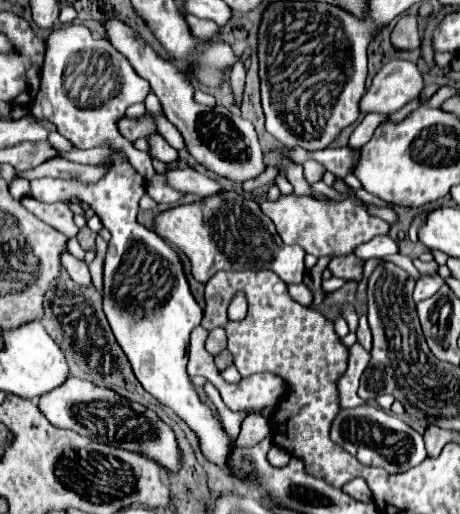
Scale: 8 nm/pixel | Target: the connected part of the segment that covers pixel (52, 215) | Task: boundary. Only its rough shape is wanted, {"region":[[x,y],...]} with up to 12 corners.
{"region":[[24,198],[22,204],[60,230],[76,236],[74,212],[64,202],[38,202]]}

